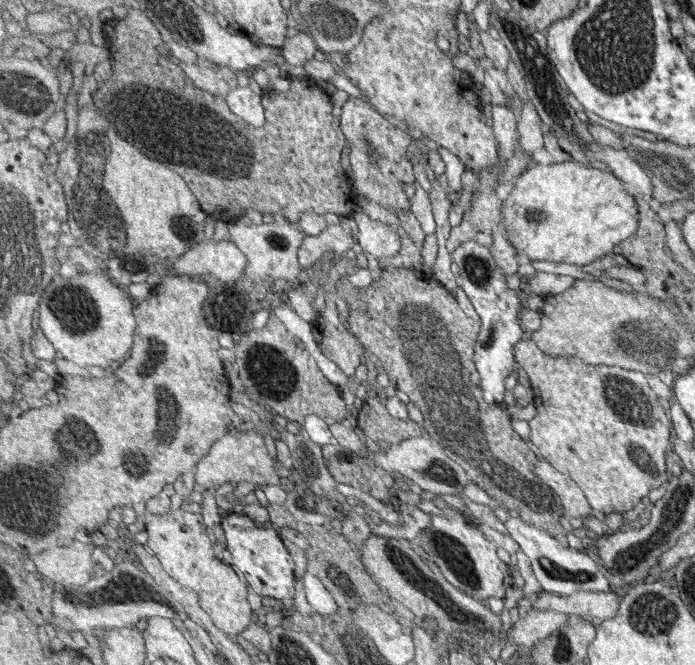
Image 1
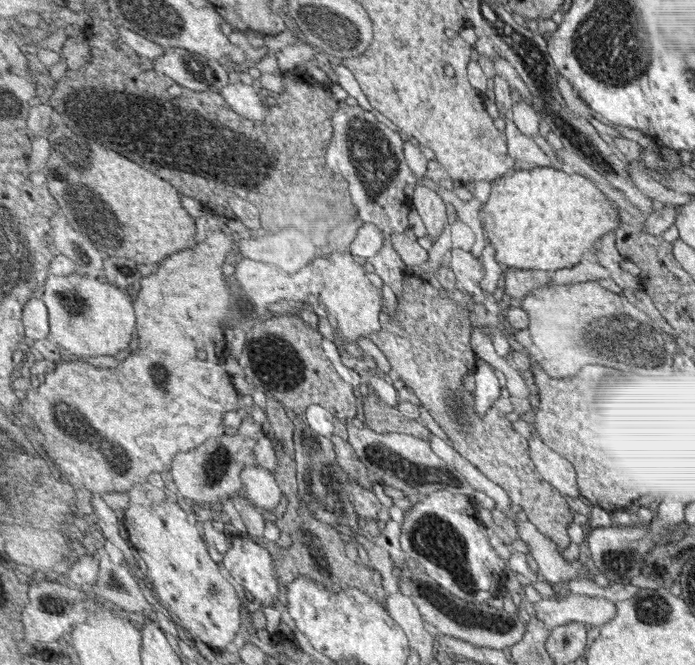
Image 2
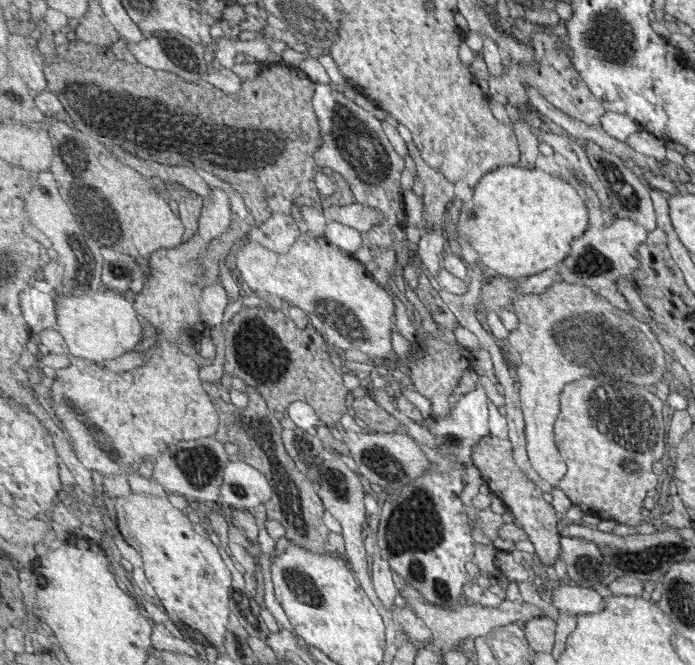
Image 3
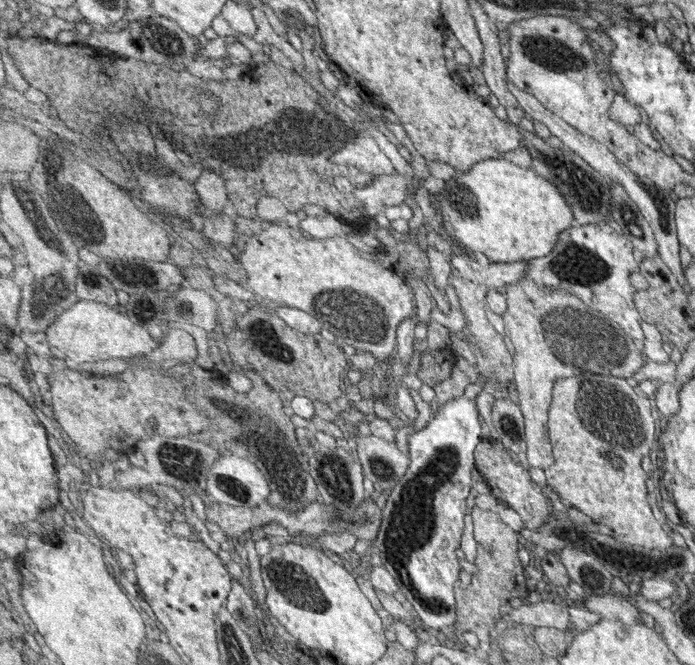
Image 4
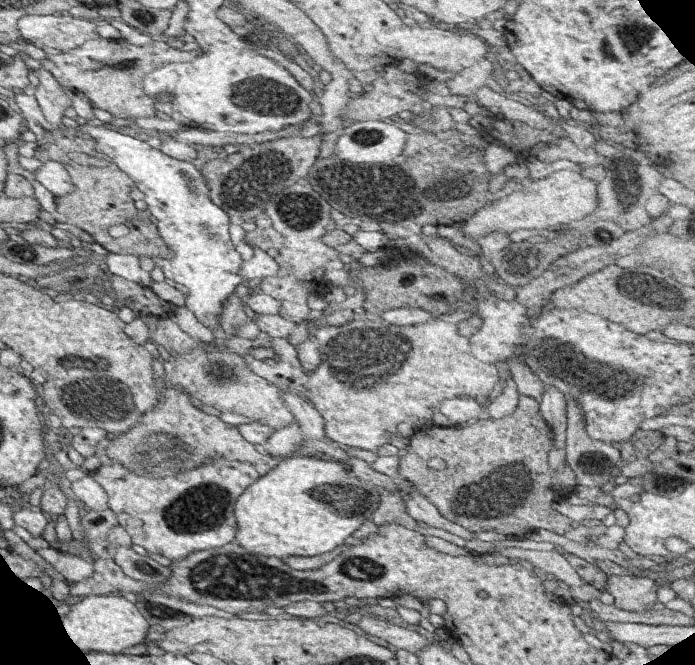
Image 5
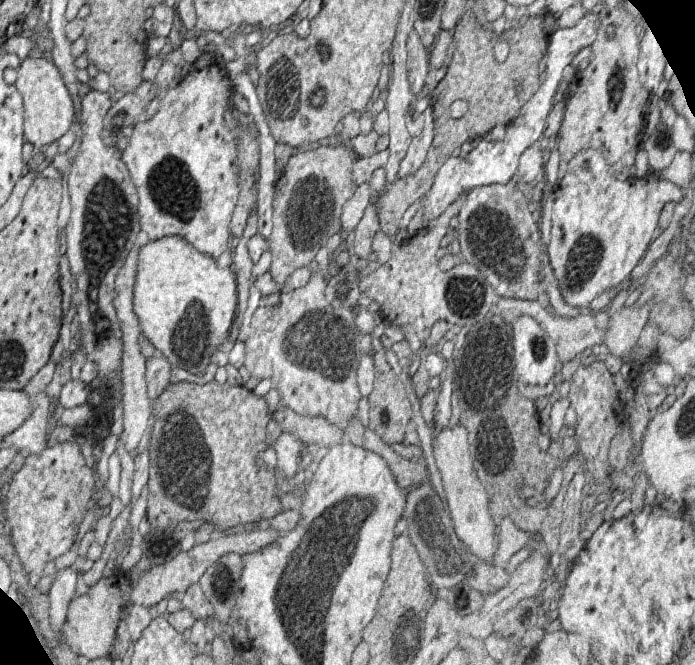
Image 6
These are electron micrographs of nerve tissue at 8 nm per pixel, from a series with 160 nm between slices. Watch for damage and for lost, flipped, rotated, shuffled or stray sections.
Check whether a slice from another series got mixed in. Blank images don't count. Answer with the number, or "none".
none

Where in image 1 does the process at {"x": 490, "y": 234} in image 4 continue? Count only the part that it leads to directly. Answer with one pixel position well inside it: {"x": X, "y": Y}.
{"x": 575, "y": 213}

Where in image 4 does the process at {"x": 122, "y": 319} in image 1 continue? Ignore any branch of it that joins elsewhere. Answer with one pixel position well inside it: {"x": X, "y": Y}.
{"x": 92, "y": 331}

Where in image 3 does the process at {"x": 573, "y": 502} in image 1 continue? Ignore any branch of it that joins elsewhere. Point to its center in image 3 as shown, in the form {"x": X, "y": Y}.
{"x": 568, "y": 332}

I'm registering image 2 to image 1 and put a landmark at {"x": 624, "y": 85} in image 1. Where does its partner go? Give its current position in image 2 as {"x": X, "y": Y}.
{"x": 626, "y": 87}

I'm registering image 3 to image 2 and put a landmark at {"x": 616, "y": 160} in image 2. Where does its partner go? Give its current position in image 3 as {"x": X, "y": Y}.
{"x": 617, "y": 157}

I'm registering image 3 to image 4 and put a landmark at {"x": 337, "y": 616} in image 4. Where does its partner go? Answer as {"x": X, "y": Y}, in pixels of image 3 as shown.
{"x": 334, "y": 612}

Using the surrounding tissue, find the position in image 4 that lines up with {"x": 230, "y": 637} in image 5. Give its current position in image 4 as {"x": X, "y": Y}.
{"x": 611, "y": 137}

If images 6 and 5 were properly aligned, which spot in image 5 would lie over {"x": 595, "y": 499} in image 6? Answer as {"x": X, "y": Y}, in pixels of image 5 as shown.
{"x": 512, "y": 86}

